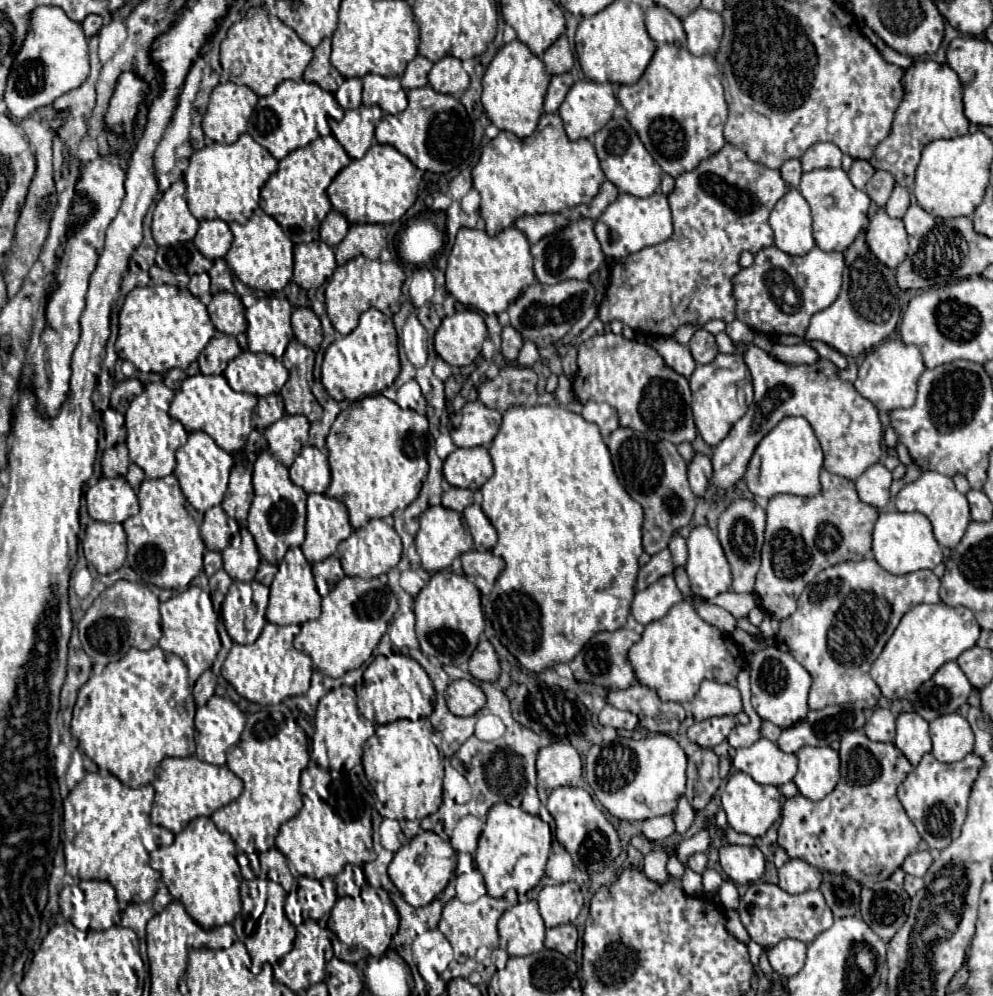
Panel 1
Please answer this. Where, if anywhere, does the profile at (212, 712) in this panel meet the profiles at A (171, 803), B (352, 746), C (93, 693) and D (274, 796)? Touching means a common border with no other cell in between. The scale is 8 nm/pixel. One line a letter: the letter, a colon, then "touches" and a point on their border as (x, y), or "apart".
A: touches (208, 762)
B: apart
C: touches (195, 730)
D: touches (237, 741)

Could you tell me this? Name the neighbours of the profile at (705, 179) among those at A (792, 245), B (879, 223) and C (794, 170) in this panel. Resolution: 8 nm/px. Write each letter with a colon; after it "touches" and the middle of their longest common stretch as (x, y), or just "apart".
A: touches (770, 214)
B: apart
C: touches (784, 178)

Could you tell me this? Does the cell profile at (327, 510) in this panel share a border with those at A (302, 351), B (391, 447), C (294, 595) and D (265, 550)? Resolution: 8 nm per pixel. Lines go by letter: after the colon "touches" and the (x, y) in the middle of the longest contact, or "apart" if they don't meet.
A: apart
B: touches (344, 505)
C: touches (304, 555)
D: touches (305, 521)

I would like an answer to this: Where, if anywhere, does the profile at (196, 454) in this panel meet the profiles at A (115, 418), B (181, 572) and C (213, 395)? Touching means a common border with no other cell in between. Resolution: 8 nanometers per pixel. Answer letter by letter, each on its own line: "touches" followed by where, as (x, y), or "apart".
A: apart
B: touches (184, 494)
C: touches (213, 440)

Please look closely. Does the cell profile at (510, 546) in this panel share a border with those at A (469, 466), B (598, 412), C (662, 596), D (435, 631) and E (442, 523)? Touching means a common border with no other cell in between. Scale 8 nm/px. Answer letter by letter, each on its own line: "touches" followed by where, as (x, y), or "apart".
A: touches (493, 470)
B: touches (596, 425)
C: touches (632, 602)
D: touches (483, 608)
E: apart

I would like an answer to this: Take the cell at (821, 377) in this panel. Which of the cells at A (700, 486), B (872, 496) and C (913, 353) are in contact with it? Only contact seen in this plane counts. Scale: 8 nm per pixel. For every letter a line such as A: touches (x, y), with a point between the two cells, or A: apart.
A: touches (711, 474)
B: touches (866, 469)
C: touches (865, 397)

